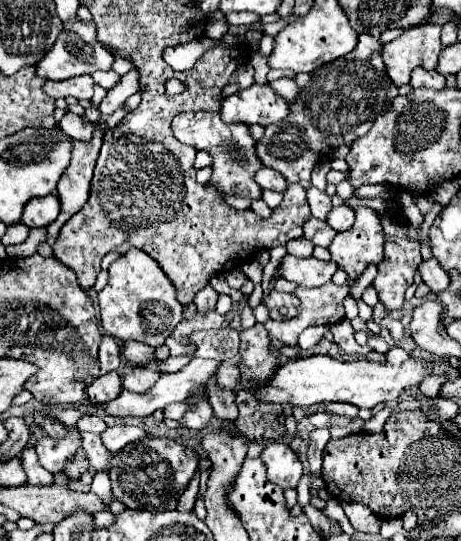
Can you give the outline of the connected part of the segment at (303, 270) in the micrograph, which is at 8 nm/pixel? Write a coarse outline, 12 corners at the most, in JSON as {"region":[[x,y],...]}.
{"region":[[285,256],[277,274],[299,286],[323,286],[333,260]]}

